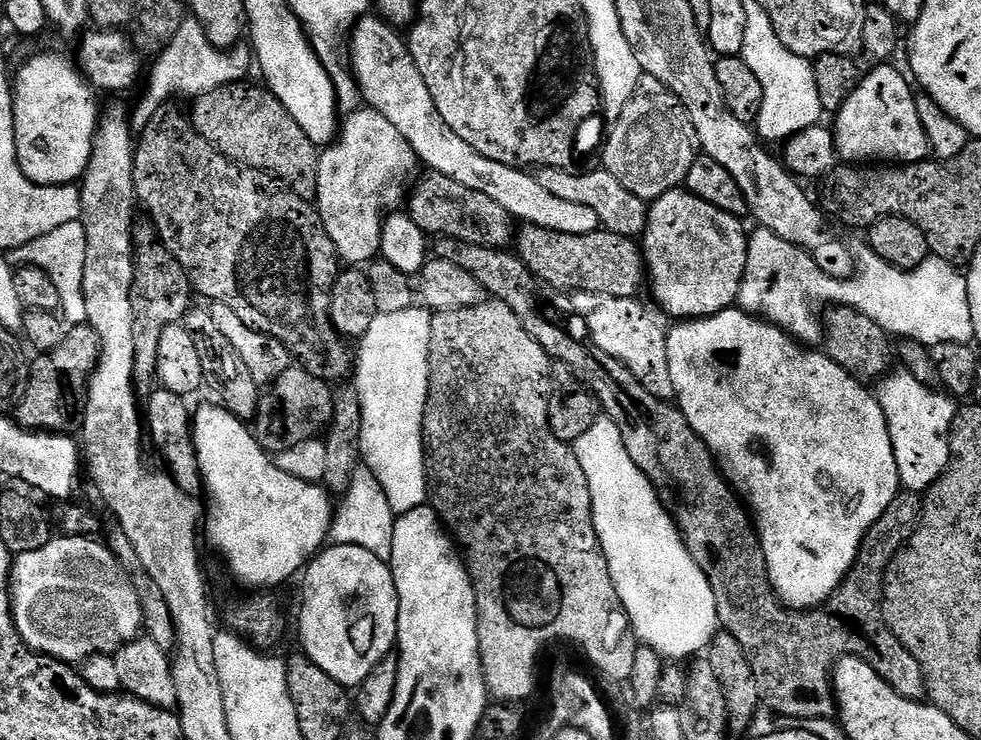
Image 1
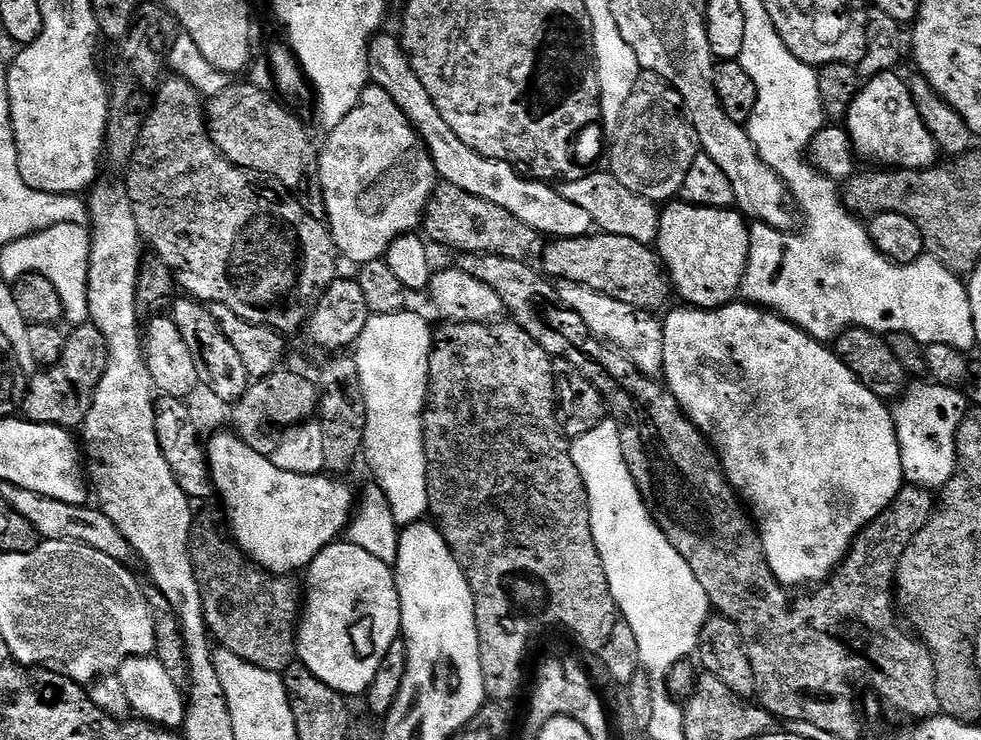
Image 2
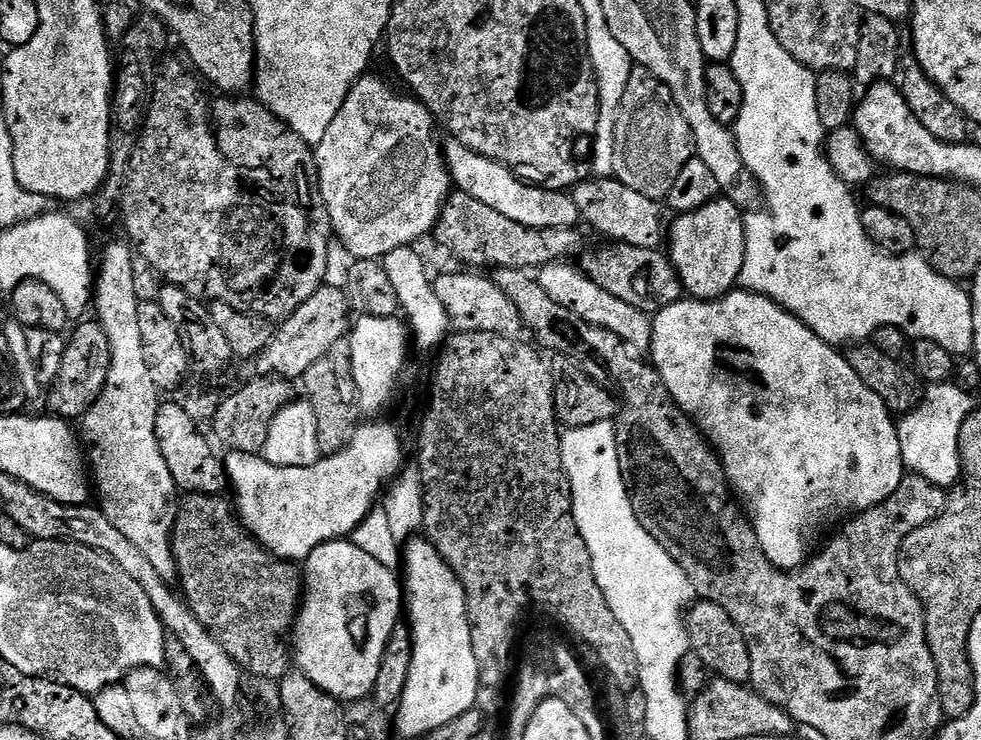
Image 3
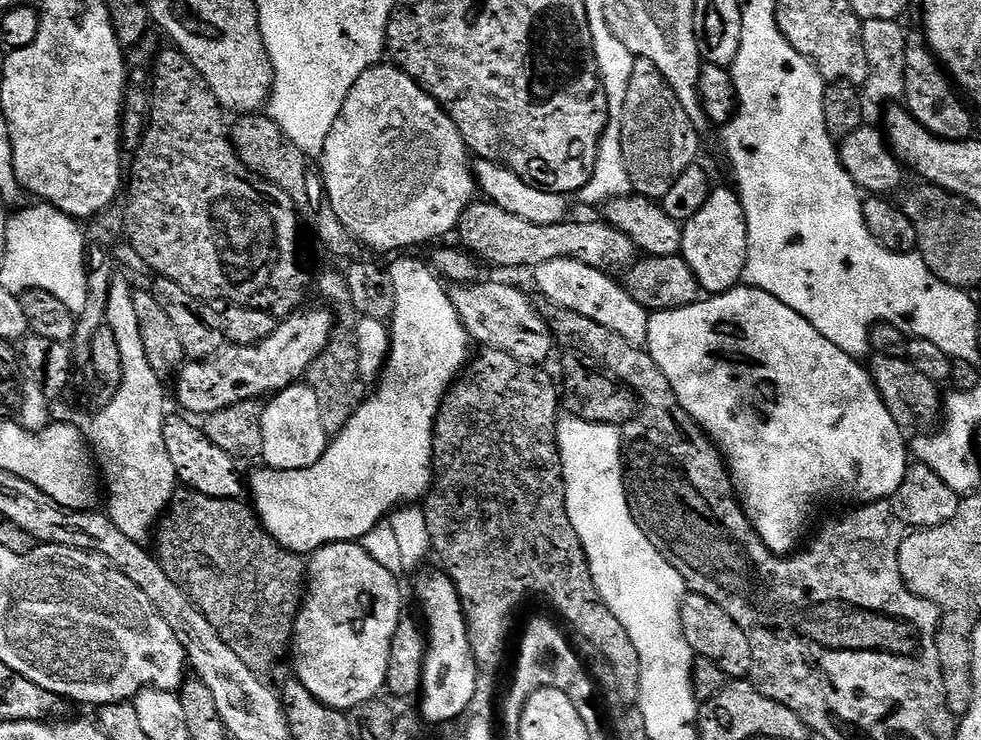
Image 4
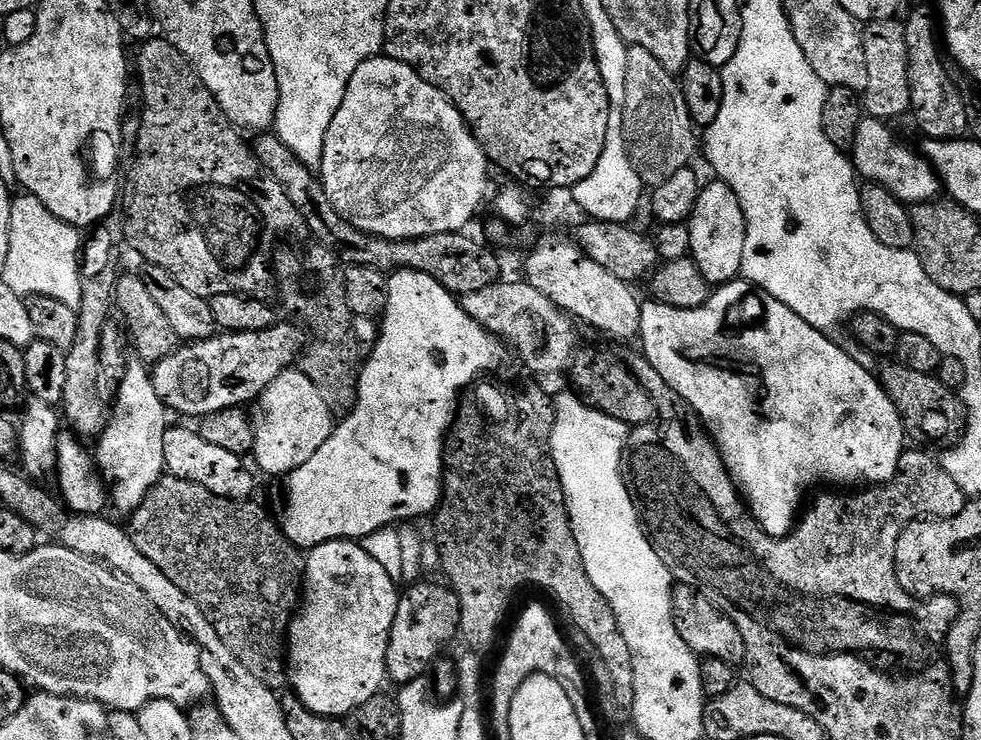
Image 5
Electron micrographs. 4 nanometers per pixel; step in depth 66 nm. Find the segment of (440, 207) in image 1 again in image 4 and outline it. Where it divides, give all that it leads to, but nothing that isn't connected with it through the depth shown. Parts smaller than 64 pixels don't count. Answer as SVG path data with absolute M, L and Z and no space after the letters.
M484 198L469 204L468 209L462 214L458 225L459 236L459 243L477 260L485 265L497 264L500 268L534 270L542 266L542 262L552 262L554 258L570 258L586 266L594 266L600 272L620 274L638 259L636 243L626 234L622 234L622 230L603 219L569 218L561 224L526 222L526 218L518 218L518 214L510 214L502 210L502 206Z

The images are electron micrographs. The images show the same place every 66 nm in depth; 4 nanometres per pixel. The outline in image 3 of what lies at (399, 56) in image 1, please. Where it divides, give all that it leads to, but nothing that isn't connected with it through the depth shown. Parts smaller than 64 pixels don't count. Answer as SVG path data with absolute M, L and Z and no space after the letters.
M454 139L444 144L443 150L455 187L470 194L470 198L478 198L478 202L486 202L486 206L498 210L498 214L506 214L506 218L514 218L514 222L522 222L522 226L531 228L575 228L581 223L578 206L567 191L552 192L549 188L529 184L505 164L494 162L482 154L474 154L474 150Z

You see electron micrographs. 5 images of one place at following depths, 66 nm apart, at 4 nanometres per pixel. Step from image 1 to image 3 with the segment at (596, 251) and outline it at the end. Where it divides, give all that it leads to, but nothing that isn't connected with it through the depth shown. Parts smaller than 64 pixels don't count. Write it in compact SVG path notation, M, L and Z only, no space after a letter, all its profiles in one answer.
M615 242L607 245L601 252L585 251L579 257L578 267L586 273L595 284L602 286L614 298L622 298L634 310L642 310L649 314L660 312L664 308L675 308L681 303L680 295L685 295L684 283L680 274L672 264L671 255L660 248L643 248Z

